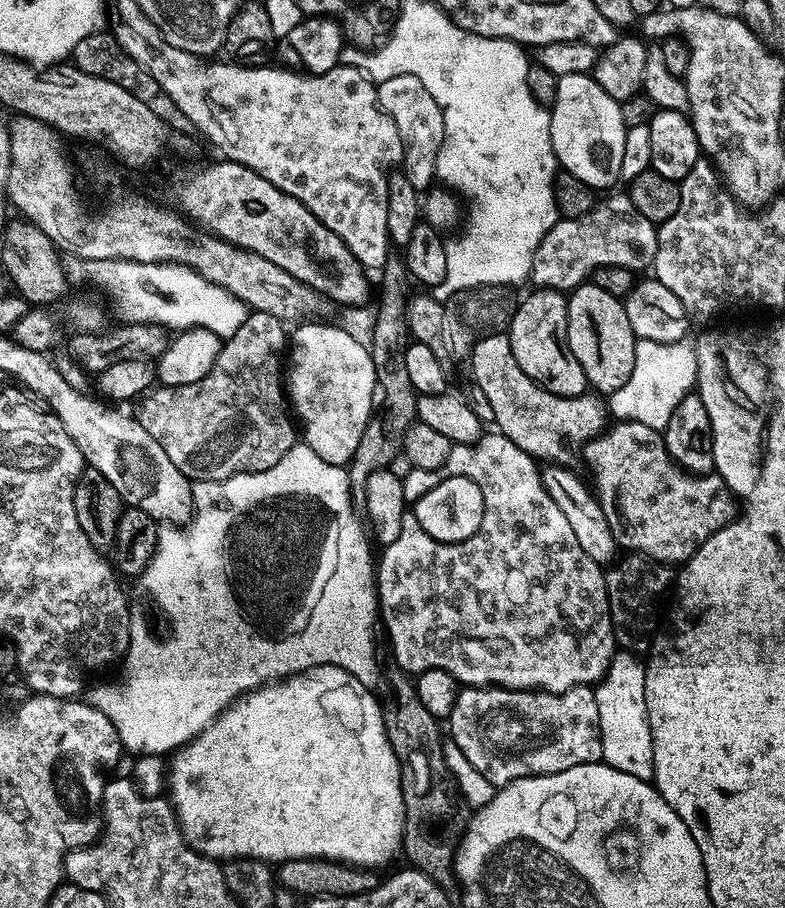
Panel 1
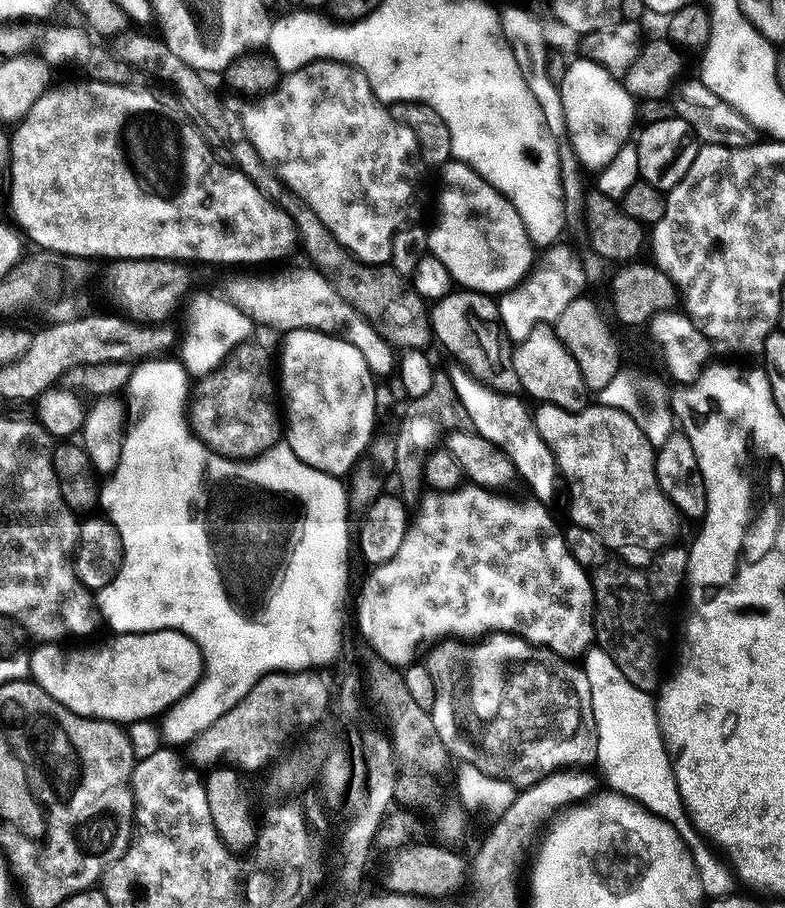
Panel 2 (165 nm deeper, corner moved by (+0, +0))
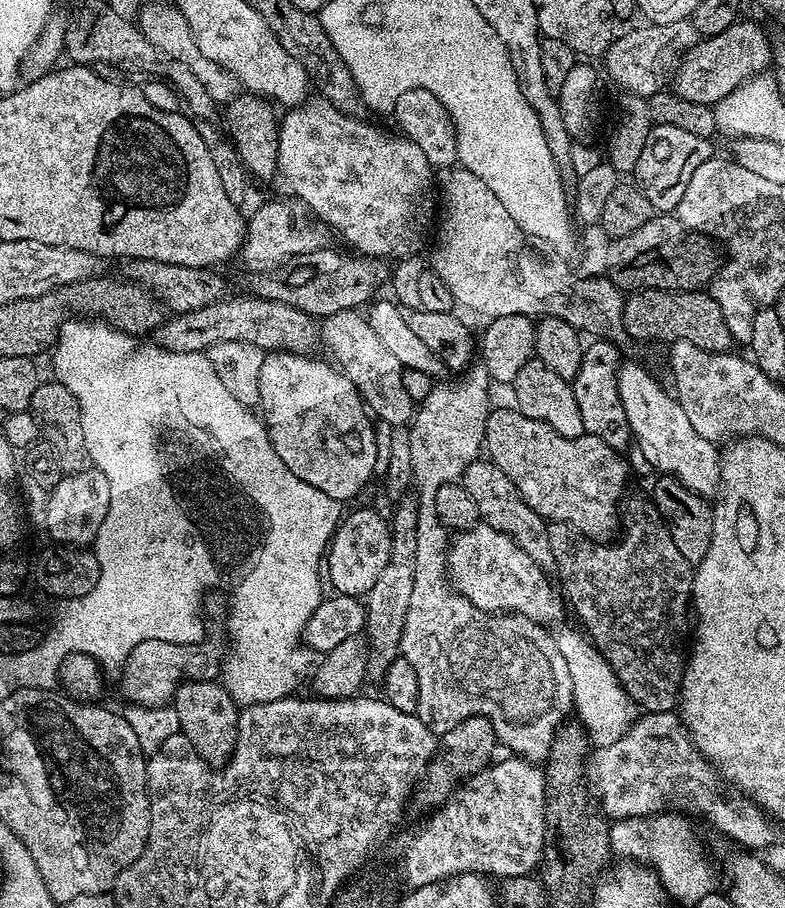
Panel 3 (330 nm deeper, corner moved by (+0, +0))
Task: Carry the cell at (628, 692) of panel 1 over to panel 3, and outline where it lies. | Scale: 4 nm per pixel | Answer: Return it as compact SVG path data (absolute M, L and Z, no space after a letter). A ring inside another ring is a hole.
M579 631L576 632L556 632L554 639L558 650L562 654L562 658L566 658L566 668L570 670L570 678L572 679L572 702L574 712L579 723L583 724L584 731L588 734L588 739L593 745L607 746L615 743L620 736L623 736L634 723L634 705L629 696L624 693L623 686L618 682L618 678L614 674L614 670L608 665L604 656L597 651L594 644L586 639Z

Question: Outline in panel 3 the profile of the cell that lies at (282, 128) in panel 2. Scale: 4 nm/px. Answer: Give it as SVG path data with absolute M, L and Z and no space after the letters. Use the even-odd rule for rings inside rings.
M327 102L319 103L293 107L285 111L285 116L283 113L278 141L279 175L285 176L300 195L299 203L308 204L307 211L317 221L337 228L359 255L403 258L419 253L428 235L433 235L432 219L438 216L438 176L426 154L410 138L391 136L359 120L359 115L340 112Z

